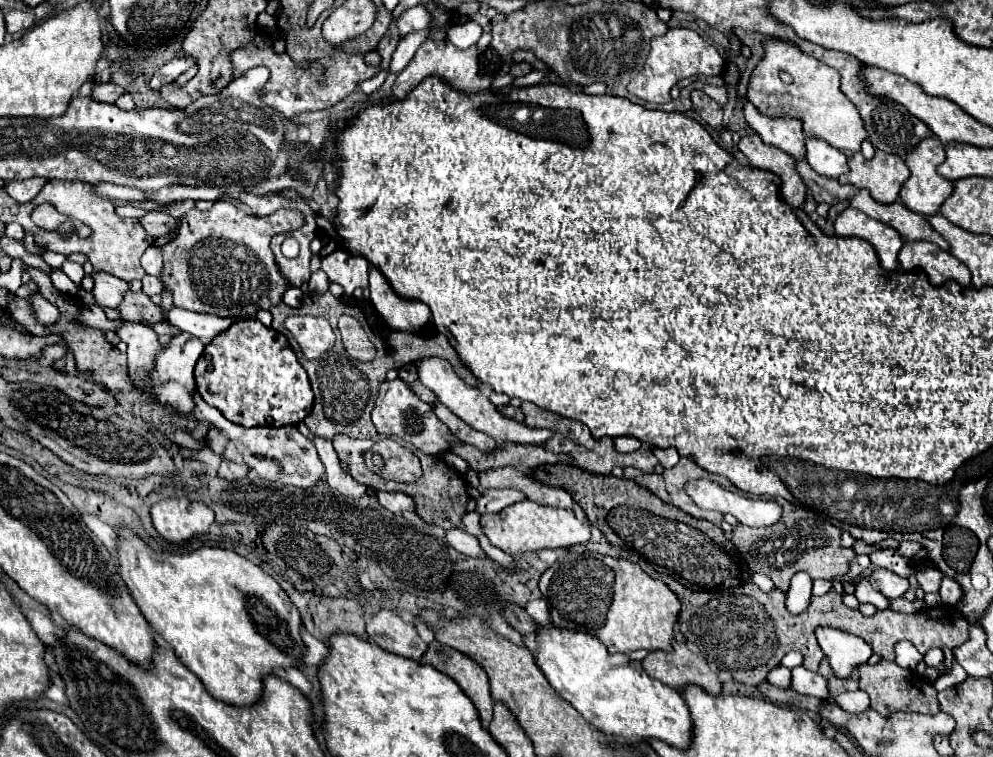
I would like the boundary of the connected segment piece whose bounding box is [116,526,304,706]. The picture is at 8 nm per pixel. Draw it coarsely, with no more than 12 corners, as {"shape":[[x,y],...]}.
{"shape":[[224,548],[158,552],[118,574],[214,698],[252,704],[302,662],[300,614]]}

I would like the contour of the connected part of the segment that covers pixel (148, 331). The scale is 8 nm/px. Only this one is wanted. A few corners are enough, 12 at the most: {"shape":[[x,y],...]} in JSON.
{"shape":[[126,322],[116,330],[128,344],[134,386],[148,386],[162,344],[152,328]]}

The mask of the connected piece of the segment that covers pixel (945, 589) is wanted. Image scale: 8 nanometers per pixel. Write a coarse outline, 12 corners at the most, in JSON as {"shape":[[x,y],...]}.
{"shape":[[944,576],[940,596],[944,604],[956,606],[962,586]]}

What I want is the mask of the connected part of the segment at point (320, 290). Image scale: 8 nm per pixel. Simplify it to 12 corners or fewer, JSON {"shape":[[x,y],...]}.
{"shape":[[322,269],[313,272],[308,282],[310,293],[323,294],[330,280]]}

